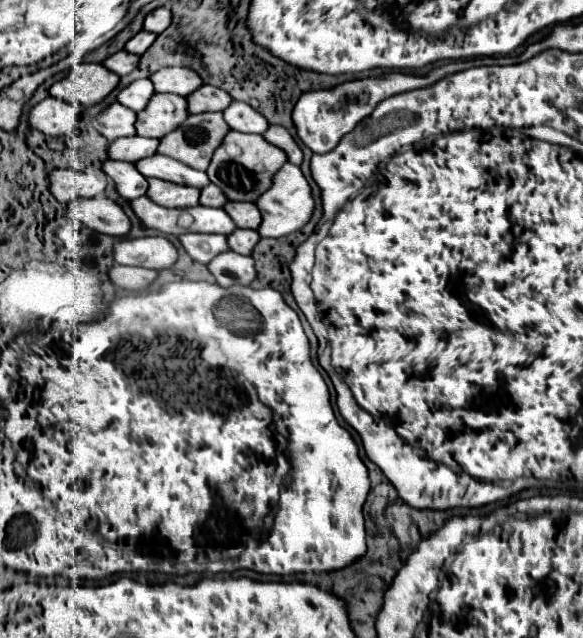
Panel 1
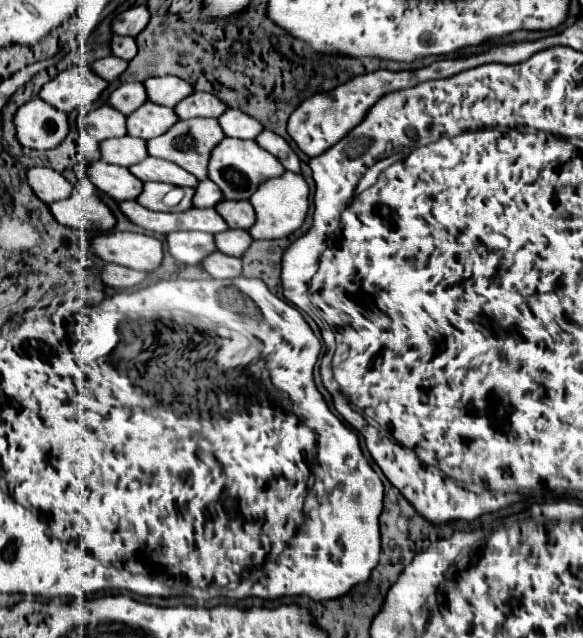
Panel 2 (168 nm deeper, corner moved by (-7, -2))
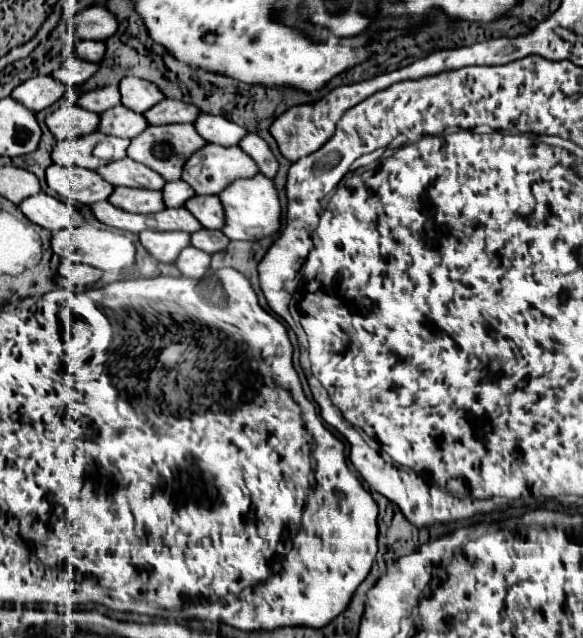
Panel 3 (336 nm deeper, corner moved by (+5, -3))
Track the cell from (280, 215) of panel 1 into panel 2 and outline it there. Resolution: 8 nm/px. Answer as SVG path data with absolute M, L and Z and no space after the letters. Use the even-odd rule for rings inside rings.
M286 171L284 175L280 175L276 179L268 179L268 181L260 183L260 187L248 199L256 213L256 223L248 229L252 239L280 239L280 237L288 237L296 229L300 229L300 225L304 223L306 213L308 213L308 195L310 195L308 183L304 181L304 177L300 173Z

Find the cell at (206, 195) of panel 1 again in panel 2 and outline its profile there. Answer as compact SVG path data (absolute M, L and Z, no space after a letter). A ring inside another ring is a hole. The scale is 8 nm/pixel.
M210 179L200 181L194 191L196 193L192 197L192 207L216 207L224 199L220 189L216 189L216 183L212 183Z

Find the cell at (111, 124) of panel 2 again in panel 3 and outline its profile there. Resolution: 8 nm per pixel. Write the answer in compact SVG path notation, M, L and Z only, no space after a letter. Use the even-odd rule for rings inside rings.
M64 104L48 116L46 124L56 136L56 140L72 140L96 132L100 124L100 116L76 104Z

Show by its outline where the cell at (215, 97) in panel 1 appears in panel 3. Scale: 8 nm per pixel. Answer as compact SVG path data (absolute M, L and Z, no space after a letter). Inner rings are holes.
M162 100L154 108L150 108L146 114L148 124L160 126L160 124L174 124L174 122L194 122L200 116L200 108L188 102L180 100Z

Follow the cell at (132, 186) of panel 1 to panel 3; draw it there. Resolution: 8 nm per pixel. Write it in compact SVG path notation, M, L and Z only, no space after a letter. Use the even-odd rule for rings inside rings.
M52 164L46 170L46 182L52 190L56 190L64 200L78 204L92 204L100 200L108 200L112 194L112 184L104 182L100 174L88 168L66 168L60 164Z

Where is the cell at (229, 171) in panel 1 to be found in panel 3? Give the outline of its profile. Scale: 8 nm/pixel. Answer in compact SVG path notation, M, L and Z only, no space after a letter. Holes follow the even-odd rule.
M206 144L188 158L182 180L188 182L196 194L220 194L234 180L252 178L256 172L260 170L256 170L256 164L240 146L224 148Z

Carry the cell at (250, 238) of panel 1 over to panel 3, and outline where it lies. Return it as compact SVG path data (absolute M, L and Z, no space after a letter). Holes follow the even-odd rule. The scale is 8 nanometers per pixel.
M208 228L194 232L192 240L194 240L194 242L192 242L194 248L198 248L198 250L202 250L202 252L206 252L206 254L222 252L222 250L226 250L226 246L230 244L230 240L224 238L224 232L220 232L220 230L208 230Z

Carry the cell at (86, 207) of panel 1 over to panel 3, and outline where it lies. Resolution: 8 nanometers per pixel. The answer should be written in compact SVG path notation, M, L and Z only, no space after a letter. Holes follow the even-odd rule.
M36 194L32 198L26 198L20 204L20 210L26 218L30 218L34 224L48 228L52 232L64 230L68 226L82 226L84 218L78 210L70 208L64 200L48 196L48 194Z

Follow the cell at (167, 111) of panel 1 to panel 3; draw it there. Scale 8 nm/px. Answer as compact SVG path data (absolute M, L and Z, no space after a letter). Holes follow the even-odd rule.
M114 106L100 114L98 130L108 136L130 140L130 138L136 138L136 134L144 132L146 126L148 126L148 120L144 118L144 114L128 110L126 106Z

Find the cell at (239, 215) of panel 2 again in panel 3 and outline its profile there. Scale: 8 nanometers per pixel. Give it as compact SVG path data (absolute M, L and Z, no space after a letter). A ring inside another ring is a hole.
M194 196L186 202L186 208L200 220L204 228L224 226L224 208L220 206L218 196Z

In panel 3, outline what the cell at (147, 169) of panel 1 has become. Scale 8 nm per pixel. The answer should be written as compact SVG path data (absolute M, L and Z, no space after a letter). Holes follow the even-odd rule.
M122 158L116 162L110 162L108 166L102 166L96 170L104 180L108 180L112 186L130 186L130 188L150 188L150 190L162 190L166 180L160 178L154 170L148 170L148 166L138 164L132 158Z

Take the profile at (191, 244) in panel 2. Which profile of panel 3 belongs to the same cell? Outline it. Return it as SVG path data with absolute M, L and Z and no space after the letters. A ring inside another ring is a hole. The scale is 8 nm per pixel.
M144 230L144 232L140 232L140 242L156 260L172 264L172 262L176 262L180 250L190 246L190 234Z

